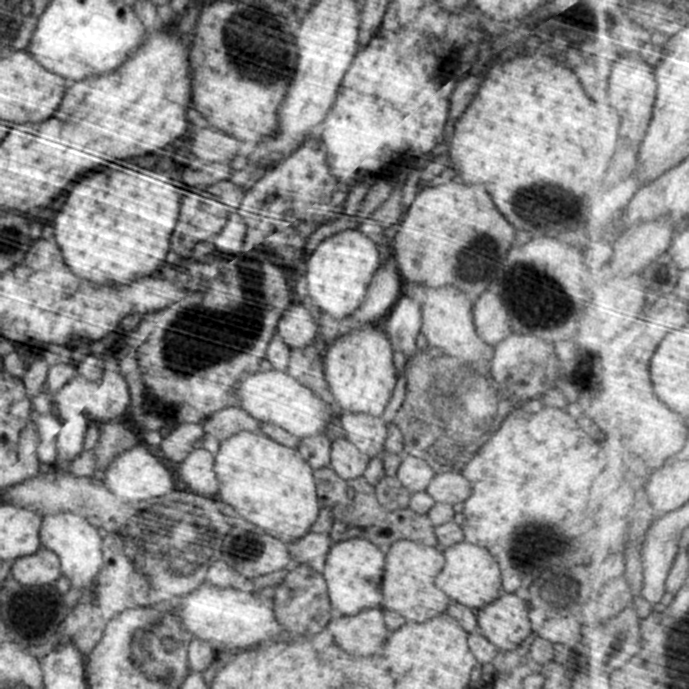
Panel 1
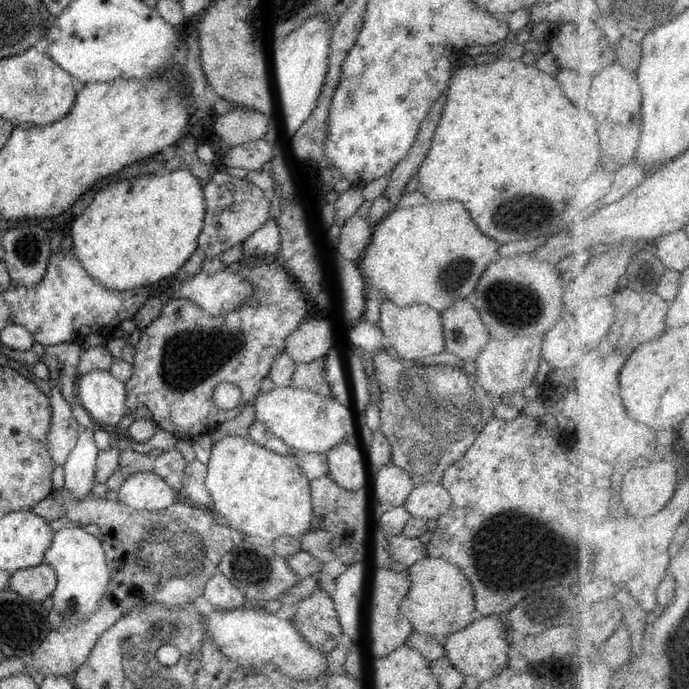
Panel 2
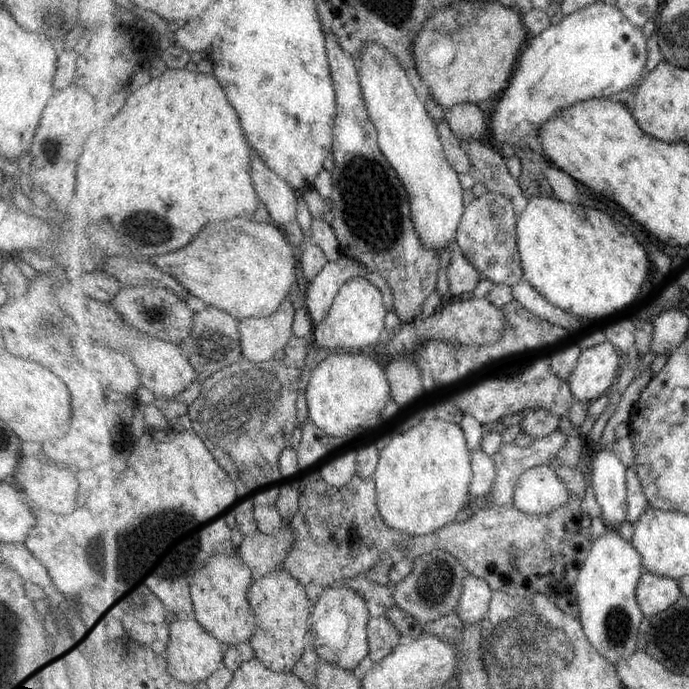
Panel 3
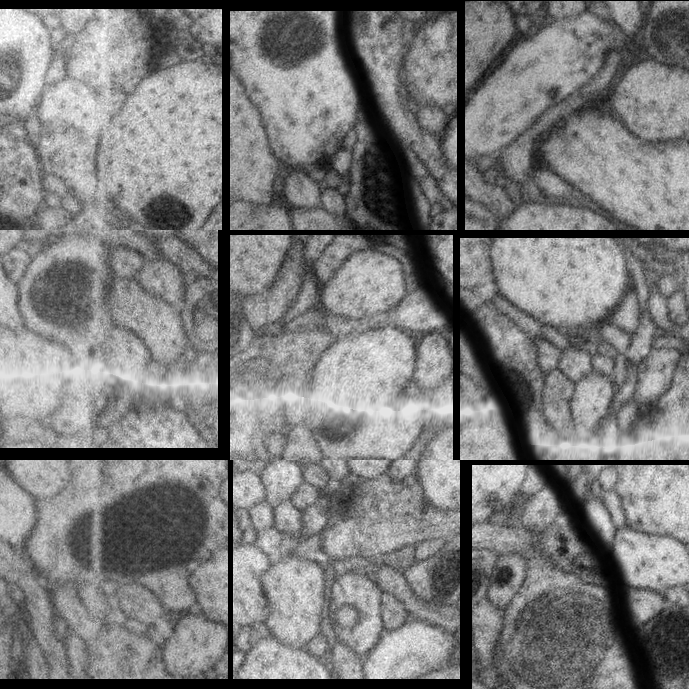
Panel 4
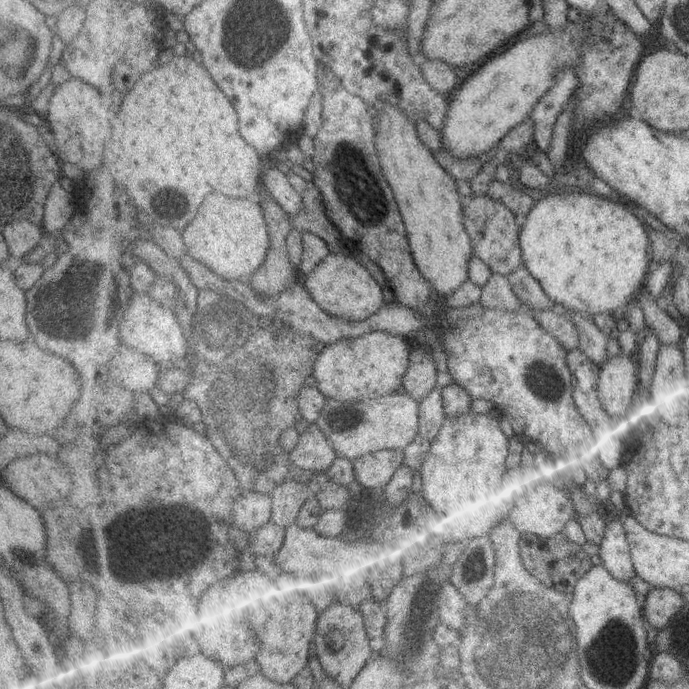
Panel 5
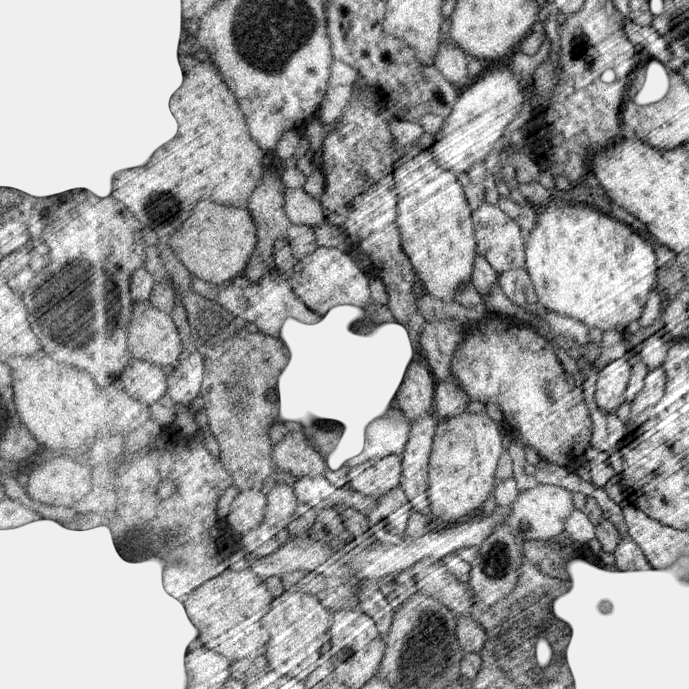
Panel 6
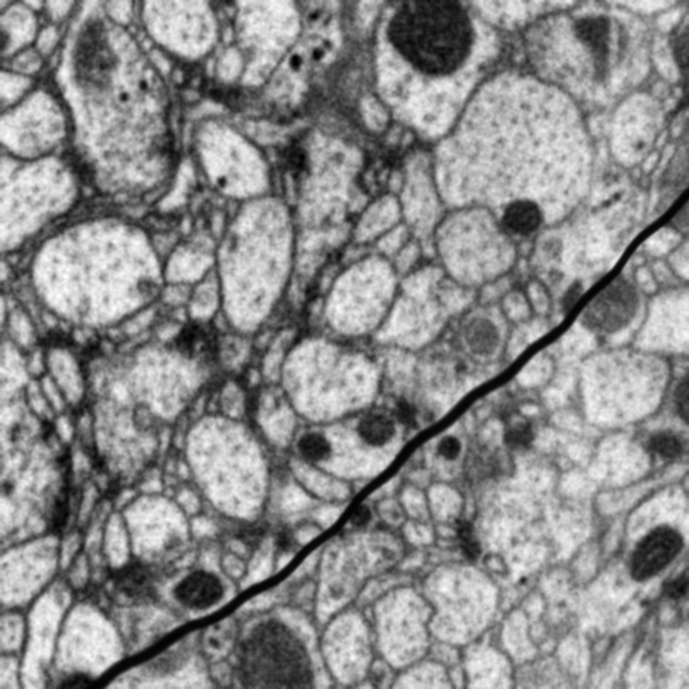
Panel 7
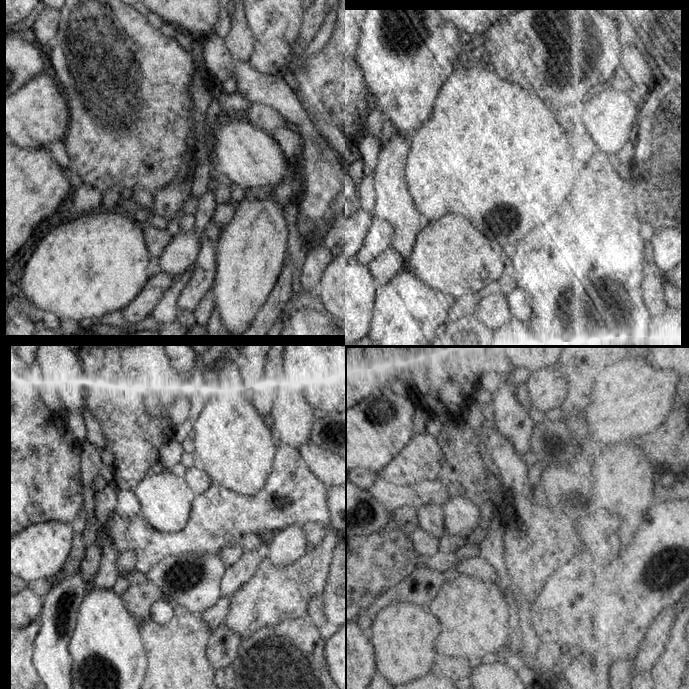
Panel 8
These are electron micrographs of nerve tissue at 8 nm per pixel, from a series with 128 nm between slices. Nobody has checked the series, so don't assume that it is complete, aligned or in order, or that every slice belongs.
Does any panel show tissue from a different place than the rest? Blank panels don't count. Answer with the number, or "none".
none

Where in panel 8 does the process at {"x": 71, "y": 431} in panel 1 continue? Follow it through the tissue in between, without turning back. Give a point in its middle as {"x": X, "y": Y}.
{"x": 53, "y": 662}

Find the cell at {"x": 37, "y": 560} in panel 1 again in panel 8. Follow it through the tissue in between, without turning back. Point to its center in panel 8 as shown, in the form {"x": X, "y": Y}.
{"x": 21, "y": 609}

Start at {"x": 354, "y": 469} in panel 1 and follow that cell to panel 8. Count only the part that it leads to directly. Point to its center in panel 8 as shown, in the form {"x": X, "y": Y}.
{"x": 333, "y": 470}

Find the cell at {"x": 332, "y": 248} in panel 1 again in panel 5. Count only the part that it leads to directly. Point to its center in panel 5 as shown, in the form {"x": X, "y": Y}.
{"x": 341, "y": 288}

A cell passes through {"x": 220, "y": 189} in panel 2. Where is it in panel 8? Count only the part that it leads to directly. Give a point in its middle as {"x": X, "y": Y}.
{"x": 181, "y": 252}

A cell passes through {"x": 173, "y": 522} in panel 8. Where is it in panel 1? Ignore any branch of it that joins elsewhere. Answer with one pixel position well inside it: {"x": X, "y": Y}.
{"x": 137, "y": 476}

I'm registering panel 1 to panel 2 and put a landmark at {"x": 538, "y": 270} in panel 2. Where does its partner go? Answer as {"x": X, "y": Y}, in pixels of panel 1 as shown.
{"x": 557, "y": 261}

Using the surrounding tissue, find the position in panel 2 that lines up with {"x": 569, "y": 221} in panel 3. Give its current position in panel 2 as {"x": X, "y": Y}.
{"x": 146, "y": 205}

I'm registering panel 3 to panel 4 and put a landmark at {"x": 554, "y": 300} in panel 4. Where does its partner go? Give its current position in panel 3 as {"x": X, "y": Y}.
{"x": 585, "y": 301}

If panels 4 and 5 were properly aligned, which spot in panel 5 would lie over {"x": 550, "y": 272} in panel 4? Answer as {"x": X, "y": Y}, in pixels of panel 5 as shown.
{"x": 568, "y": 248}

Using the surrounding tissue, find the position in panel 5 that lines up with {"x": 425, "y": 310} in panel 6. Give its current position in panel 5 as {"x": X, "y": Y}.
{"x": 433, "y": 317}

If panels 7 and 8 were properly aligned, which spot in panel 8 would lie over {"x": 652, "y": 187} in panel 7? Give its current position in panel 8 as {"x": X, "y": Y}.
{"x": 637, "y": 179}

